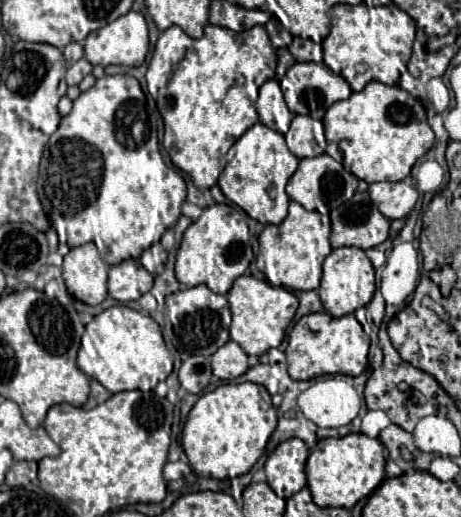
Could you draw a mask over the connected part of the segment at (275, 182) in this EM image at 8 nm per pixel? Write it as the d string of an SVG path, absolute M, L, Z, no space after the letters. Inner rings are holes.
M255 124L227 152L225 168L219 176L219 188L231 202L235 202L263 226L267 224L277 226L287 216L289 196L285 192L285 186L293 176L293 172L297 170L297 164L299 158L295 158L289 152L285 138L279 132L263 124Z

